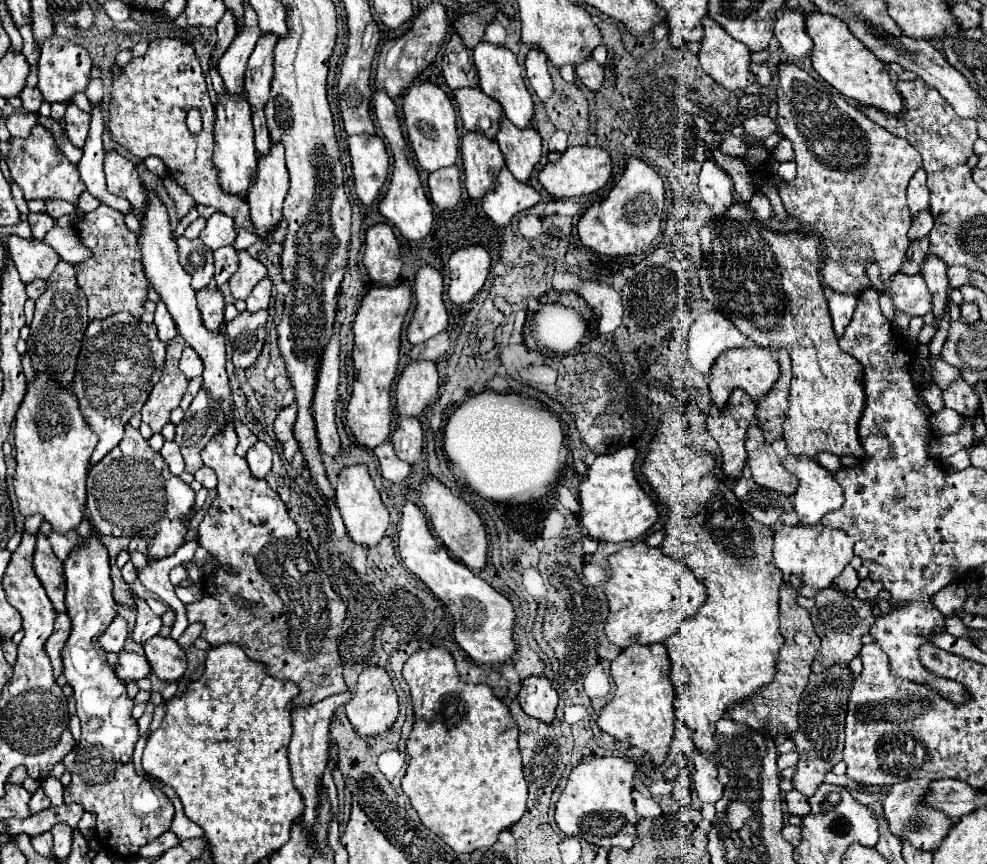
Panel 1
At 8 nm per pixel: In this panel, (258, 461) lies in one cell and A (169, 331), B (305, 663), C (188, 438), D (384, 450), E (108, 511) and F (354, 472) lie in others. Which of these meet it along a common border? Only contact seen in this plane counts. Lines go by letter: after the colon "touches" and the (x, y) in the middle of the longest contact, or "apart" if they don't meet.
A: apart
B: touches (251, 472)
C: apart
D: apart
E: apart
F: apart

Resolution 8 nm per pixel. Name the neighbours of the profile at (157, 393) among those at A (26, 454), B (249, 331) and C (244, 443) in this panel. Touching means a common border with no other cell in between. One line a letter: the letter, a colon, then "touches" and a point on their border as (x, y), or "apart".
A: apart
B: apart
C: apart

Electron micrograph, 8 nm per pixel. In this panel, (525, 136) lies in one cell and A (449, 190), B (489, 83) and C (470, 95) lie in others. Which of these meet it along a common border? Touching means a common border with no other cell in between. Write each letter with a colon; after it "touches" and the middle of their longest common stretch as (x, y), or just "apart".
A: apart
B: touches (515, 124)
C: touches (499, 127)

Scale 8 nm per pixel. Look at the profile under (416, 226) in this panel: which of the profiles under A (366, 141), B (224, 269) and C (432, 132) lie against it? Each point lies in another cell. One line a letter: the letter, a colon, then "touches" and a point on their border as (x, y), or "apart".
A: touches (385, 142)
B: apart
C: touches (411, 151)

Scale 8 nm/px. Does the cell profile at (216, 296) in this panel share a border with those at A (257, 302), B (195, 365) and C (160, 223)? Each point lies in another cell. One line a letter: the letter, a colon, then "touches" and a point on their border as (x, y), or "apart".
A: apart
B: apart
C: touches (201, 315)

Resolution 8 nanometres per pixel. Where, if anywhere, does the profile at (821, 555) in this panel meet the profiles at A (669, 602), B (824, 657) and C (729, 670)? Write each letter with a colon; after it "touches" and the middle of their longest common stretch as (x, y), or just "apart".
A: apart
B: touches (822, 589)
C: touches (773, 560)

